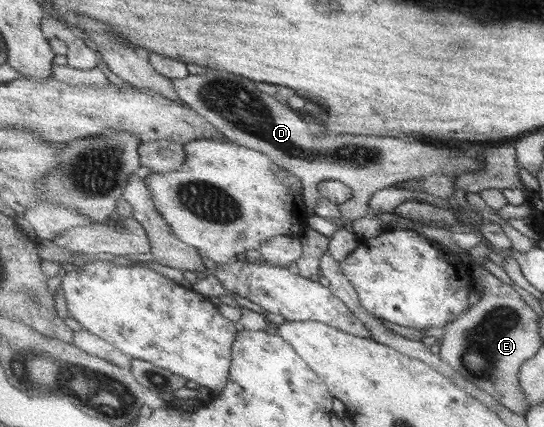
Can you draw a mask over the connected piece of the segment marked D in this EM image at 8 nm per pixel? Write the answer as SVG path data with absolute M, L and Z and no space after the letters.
M190 75L186 79L174 79L176 90L180 98L190 108L199 111L212 125L220 129L232 142L240 144L244 147L250 147L256 151L263 151L269 155L276 163L281 166L288 167L288 171L300 176L305 182L305 189L307 192L306 201L310 208L316 211L323 194L319 189L319 182L326 179L336 180L346 183L352 187L354 197L346 203L338 204L338 209L342 211L342 223L337 224L337 231L344 228L344 221L354 221L355 219L362 219L362 217L372 216L371 202L376 196L376 193L393 187L396 183L402 181L412 181L413 179L426 179L432 177L437 173L447 175L448 177L458 177L464 173L472 173L480 170L480 159L468 157L463 154L460 149L450 149L443 146L433 146L431 144L424 144L421 141L408 142L397 137L379 137L368 135L352 135L352 134L312 134L308 122L303 118L303 114L290 105L280 103L276 99L276 95L268 95L264 91L258 89L258 85L254 80L247 78L243 79L229 79L229 81L219 83L216 75Z

